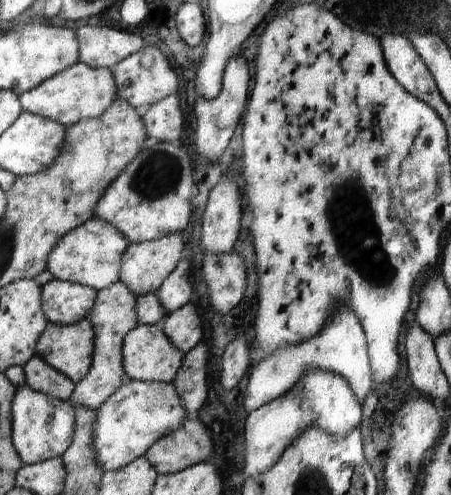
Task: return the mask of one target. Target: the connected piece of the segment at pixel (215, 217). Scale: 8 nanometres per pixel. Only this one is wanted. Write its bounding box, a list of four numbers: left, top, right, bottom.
[201,179,241,254]

